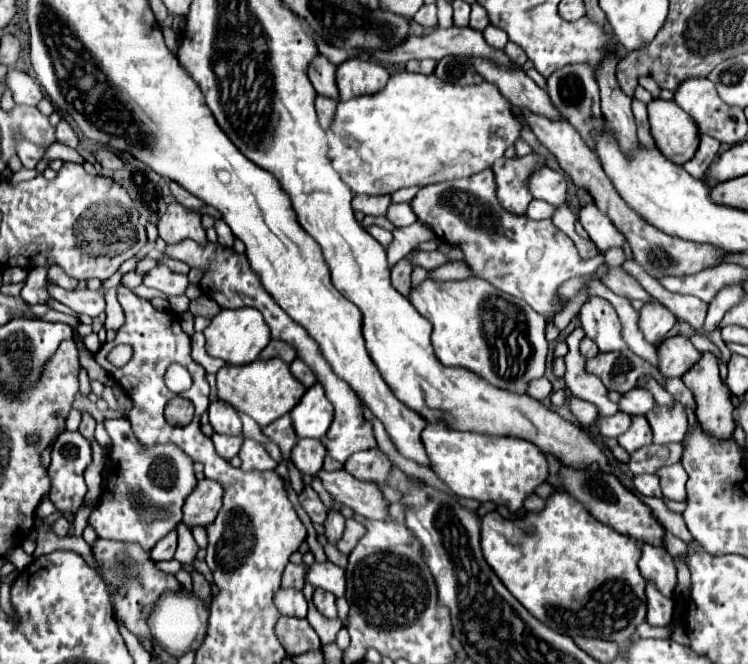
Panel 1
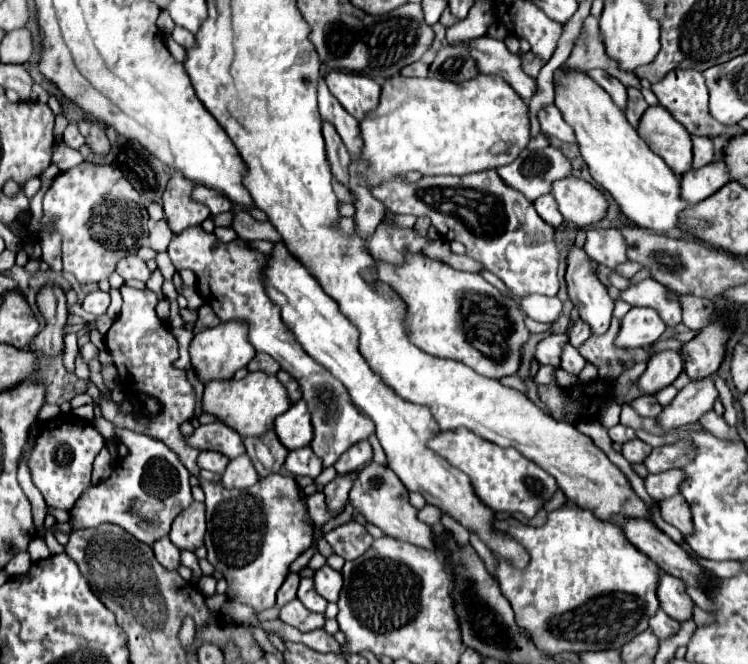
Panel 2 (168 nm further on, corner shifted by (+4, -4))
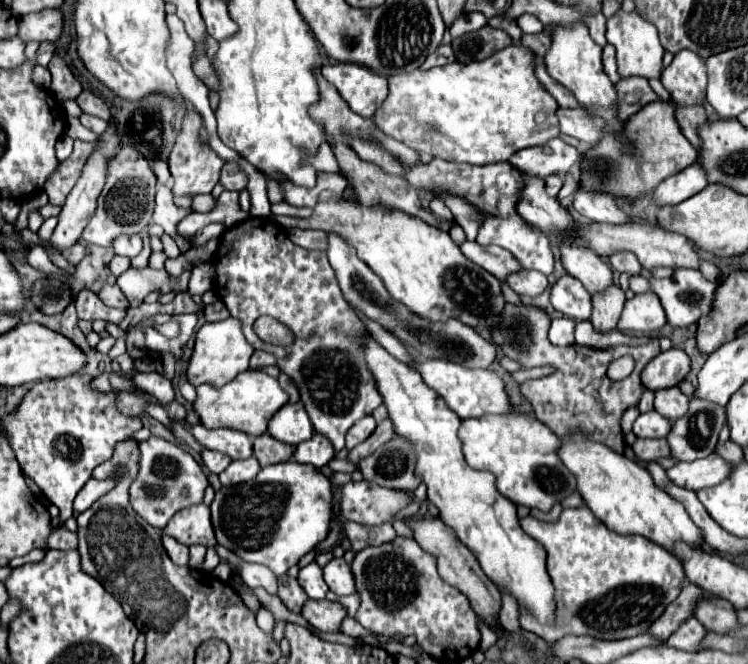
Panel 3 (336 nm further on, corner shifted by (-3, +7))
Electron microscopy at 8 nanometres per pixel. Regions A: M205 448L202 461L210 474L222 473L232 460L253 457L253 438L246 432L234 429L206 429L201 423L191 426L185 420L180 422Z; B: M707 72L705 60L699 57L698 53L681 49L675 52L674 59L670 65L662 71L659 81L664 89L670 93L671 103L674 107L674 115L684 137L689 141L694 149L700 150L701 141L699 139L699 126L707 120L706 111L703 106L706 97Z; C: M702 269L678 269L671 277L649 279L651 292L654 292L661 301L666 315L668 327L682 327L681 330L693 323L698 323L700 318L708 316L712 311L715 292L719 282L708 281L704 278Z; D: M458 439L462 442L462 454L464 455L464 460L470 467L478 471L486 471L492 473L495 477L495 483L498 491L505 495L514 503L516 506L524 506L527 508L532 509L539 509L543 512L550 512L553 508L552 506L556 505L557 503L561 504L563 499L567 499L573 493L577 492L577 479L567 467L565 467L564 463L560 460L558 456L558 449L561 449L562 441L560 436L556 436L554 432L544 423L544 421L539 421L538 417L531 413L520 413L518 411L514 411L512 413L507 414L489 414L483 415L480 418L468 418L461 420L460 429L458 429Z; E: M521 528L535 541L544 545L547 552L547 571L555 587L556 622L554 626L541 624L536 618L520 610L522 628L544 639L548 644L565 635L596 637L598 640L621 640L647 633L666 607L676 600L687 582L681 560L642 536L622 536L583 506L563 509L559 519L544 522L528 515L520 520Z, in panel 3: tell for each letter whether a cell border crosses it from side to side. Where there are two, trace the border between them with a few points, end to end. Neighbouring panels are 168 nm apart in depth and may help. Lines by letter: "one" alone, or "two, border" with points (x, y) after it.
A: two, border (205, 449), (218, 450), (227, 454), (232, 459)
B: two, border (671, 101), (679, 105), (695, 104), (702, 106)
C: one
D: one
E: one

